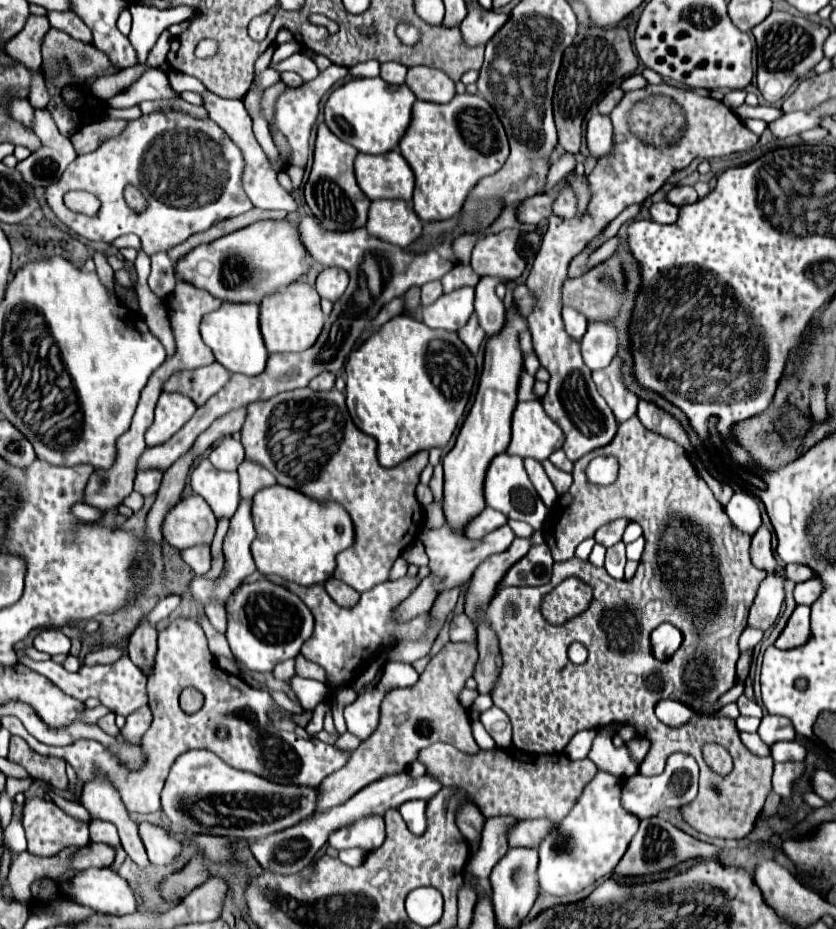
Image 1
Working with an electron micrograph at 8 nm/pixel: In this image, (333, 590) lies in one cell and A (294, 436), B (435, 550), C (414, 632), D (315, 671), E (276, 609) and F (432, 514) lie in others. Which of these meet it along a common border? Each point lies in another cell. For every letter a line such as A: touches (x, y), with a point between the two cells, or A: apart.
A: touches (346, 583)
B: apart
C: touches (336, 602)
D: apart
E: apart
F: apart

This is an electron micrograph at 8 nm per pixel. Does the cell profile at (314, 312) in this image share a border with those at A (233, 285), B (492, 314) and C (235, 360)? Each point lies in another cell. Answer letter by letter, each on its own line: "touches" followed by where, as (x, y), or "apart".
A: touches (275, 292)
B: apart
C: touches (260, 332)

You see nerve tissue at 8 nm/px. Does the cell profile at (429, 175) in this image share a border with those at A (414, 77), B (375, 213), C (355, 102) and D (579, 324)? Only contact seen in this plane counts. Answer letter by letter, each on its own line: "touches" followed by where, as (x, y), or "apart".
A: touches (435, 101)
B: touches (416, 213)
C: touches (407, 125)
D: apart

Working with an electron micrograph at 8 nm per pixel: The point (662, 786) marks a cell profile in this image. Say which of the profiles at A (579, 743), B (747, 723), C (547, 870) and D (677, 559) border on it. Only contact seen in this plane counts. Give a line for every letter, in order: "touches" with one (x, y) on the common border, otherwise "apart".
A: apart
B: apart
C: touches (623, 806)
D: touches (662, 770)

